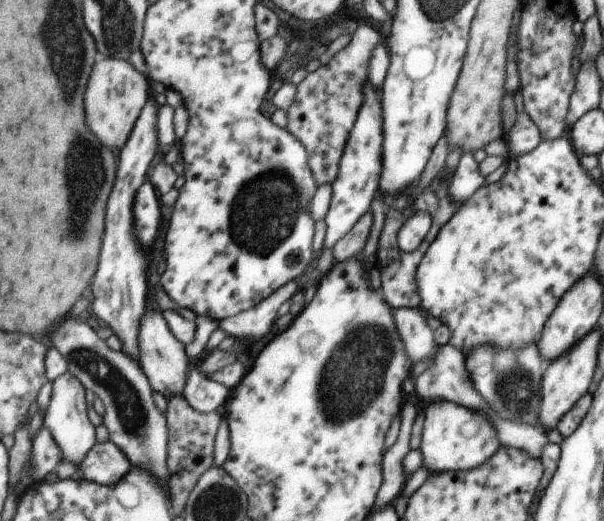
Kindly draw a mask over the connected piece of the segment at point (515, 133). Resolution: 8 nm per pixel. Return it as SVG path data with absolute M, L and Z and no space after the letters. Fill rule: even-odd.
M522 111L516 115L516 120L510 131L505 135L505 145L510 157L517 157L535 149L542 140L537 126Z

